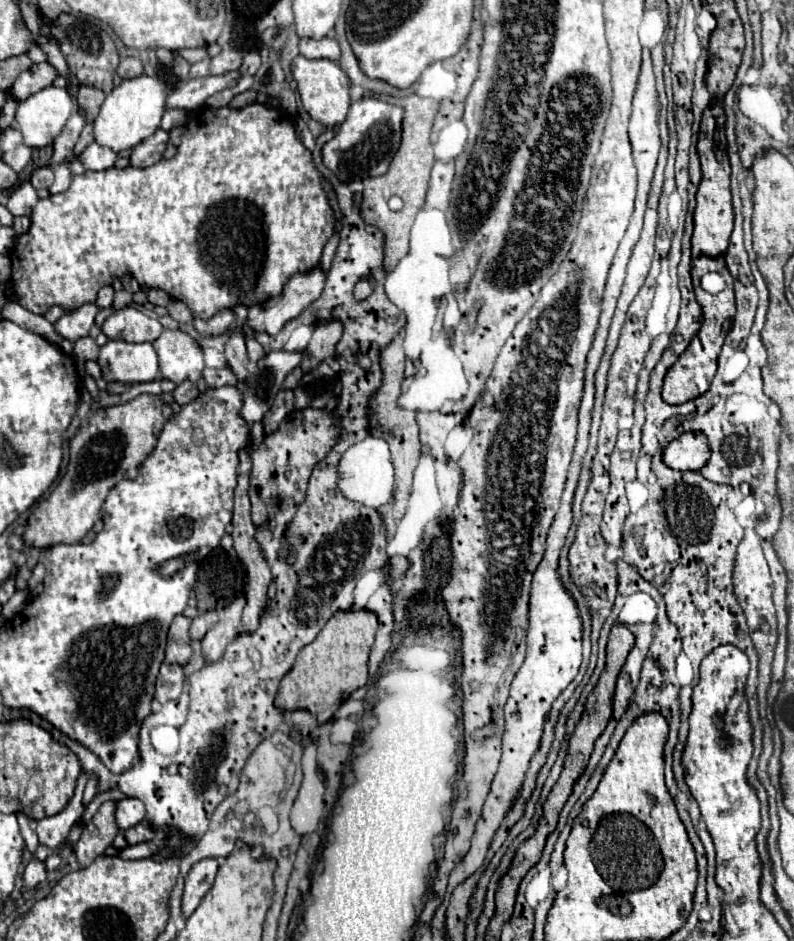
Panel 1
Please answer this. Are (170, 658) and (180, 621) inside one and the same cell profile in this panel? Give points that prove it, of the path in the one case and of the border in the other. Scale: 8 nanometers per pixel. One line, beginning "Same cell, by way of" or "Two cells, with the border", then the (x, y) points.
Same cell, by way of (171, 640)

